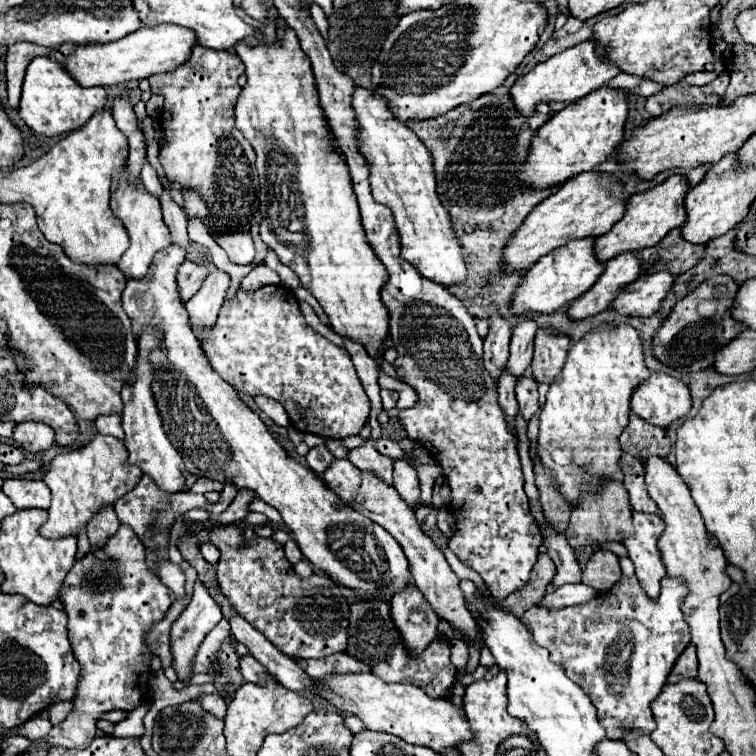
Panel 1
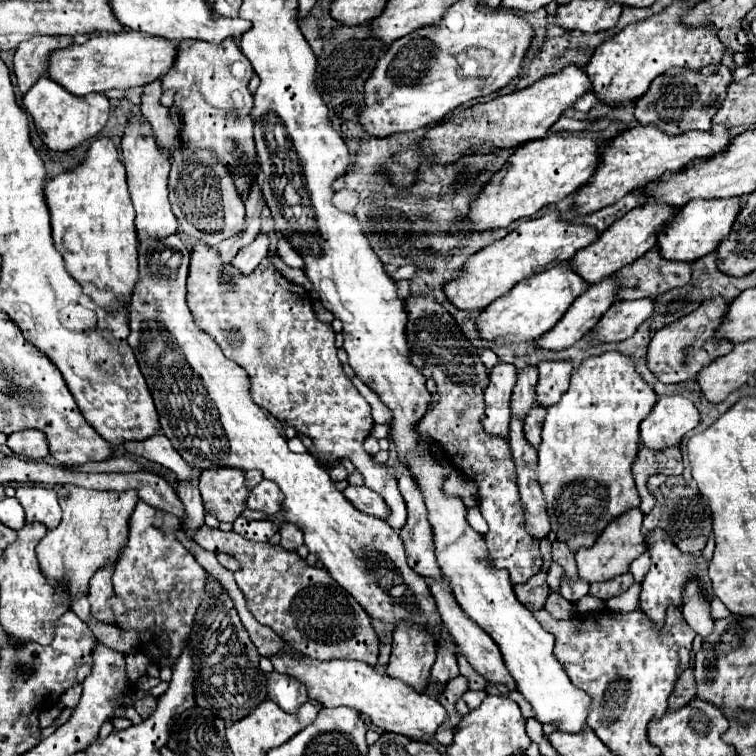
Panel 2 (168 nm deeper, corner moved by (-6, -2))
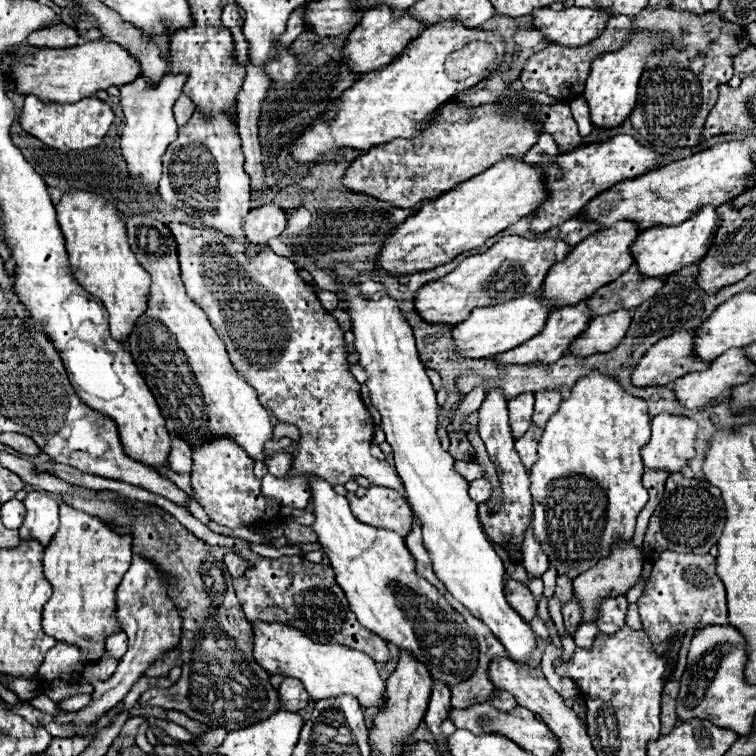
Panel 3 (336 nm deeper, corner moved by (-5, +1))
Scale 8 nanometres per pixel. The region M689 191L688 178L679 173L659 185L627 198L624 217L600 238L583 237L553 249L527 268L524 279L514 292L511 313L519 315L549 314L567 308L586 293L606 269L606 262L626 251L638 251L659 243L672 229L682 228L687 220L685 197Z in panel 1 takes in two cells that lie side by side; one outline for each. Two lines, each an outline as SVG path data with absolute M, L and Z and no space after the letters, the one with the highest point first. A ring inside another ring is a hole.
M679 173L670 176L659 185L627 198L624 217L617 221L605 235L596 238L594 250L600 261L607 262L626 251L638 251L659 243L672 229L682 228L687 220L685 197L689 191L688 178Z
M594 237L574 239L553 249L527 268L524 279L514 292L511 313L516 316L549 314L567 308L571 302L586 293L606 269L606 262L596 257L595 242Z

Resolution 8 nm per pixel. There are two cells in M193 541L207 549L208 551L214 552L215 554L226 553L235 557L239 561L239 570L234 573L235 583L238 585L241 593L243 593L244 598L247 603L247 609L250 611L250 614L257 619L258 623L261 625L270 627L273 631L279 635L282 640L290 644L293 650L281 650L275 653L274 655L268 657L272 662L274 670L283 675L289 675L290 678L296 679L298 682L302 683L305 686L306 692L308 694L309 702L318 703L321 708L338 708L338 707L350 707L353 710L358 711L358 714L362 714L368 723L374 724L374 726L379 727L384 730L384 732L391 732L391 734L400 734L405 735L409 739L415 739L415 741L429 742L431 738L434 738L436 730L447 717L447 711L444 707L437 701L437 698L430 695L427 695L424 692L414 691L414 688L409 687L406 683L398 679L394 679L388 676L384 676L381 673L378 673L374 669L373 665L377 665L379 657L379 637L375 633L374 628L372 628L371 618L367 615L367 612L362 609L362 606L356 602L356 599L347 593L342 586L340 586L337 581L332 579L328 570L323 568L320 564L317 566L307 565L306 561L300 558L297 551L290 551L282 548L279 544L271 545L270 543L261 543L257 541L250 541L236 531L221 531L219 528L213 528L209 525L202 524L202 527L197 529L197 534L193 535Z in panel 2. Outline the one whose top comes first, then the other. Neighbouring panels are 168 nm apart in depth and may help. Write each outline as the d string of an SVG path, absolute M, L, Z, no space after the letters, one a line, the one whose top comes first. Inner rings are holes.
M205 524L197 529L193 541L208 551L215 554L226 553L239 561L239 570L234 573L234 578L244 595L248 611L258 623L272 628L293 650L319 661L357 660L368 665L377 665L380 641L372 628L371 618L356 599L332 579L323 566L307 565L297 551L286 550L279 544L250 541L236 531L221 531Z
M281 650L268 659L274 665L275 671L289 675L290 678L296 679L305 686L309 702L318 703L321 708L350 707L358 711L358 714L362 714L368 723L374 724L384 732L405 735L409 739L415 739L415 741L429 742L431 738L434 738L438 727L446 720L447 711L437 701L437 698L430 697L424 692L414 691L414 688L409 687L406 683L378 673L373 665L368 665L363 661L337 659L319 661L296 650Z

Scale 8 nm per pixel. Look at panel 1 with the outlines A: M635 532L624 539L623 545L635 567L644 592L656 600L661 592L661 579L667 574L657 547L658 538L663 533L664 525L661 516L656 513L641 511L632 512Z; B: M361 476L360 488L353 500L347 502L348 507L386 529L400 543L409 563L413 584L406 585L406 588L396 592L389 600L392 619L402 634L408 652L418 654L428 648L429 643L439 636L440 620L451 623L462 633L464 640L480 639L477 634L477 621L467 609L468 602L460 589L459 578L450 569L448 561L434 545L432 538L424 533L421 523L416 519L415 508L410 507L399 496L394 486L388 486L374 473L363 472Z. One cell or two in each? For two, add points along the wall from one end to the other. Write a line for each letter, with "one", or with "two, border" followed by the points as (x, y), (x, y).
A: one
B: two, border (413, 584), (427, 601), (441, 619)

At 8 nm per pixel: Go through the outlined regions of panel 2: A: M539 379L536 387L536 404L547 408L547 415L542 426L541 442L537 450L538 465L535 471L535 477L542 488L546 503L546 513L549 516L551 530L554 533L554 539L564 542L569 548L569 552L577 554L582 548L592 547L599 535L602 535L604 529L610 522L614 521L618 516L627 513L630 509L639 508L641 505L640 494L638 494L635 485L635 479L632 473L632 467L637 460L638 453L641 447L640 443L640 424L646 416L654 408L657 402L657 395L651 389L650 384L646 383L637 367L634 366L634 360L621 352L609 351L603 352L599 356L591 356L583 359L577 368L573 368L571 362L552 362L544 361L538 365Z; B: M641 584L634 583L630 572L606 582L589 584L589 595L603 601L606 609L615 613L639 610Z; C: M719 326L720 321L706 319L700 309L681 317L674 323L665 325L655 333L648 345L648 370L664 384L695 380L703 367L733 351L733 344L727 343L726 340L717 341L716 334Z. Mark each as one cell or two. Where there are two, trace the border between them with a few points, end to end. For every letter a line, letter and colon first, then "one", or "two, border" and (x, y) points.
A: two, border (574, 369), (569, 378), (567, 389), (555, 403), (547, 408)
B: two, border (633, 582), (624, 592), (609, 598), (604, 603)
C: one

